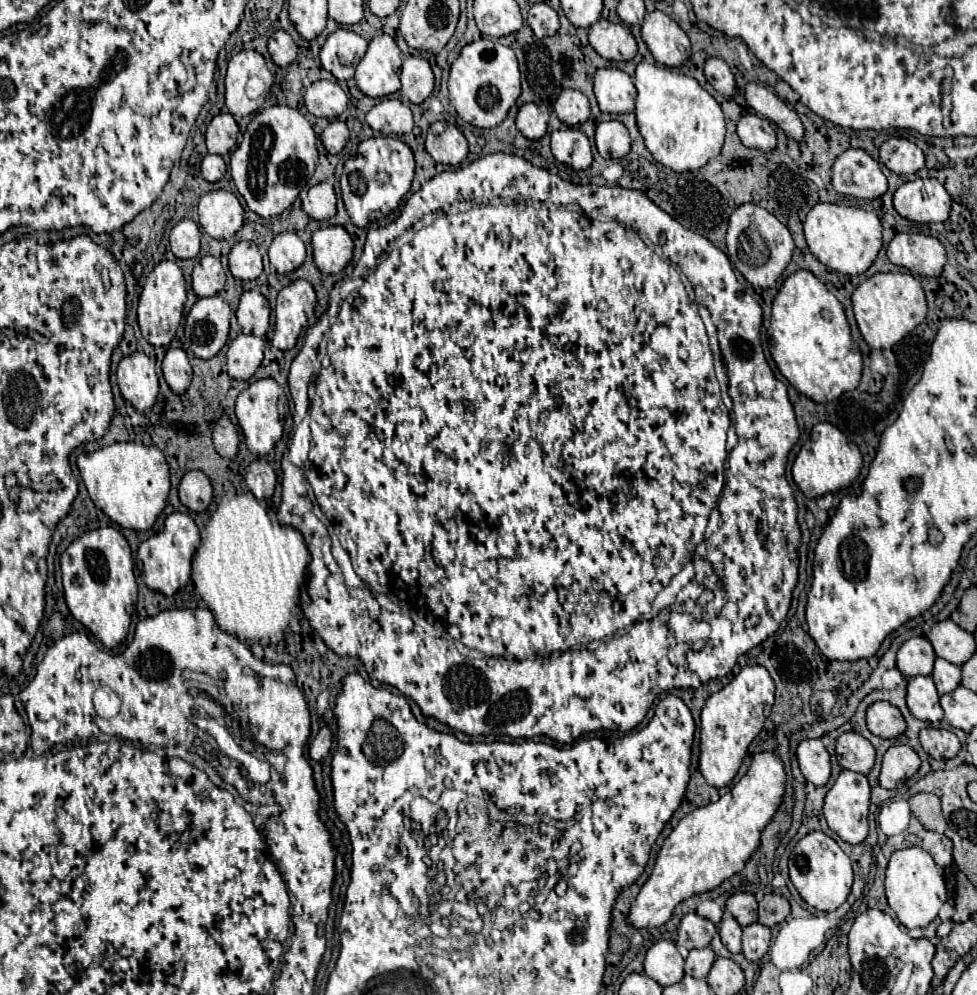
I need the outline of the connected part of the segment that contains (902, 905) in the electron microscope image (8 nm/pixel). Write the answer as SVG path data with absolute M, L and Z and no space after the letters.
M906 847L892 853L886 867L886 897L898 921L908 929L926 927L946 903L946 883L942 867L938 867L928 851L922 847Z

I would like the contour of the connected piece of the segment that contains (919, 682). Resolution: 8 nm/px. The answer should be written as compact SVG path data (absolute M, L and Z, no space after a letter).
M918 675L908 679L908 695L906 703L910 713L916 719L928 721L928 723L938 723L942 719L942 707L938 703L938 691L928 675Z

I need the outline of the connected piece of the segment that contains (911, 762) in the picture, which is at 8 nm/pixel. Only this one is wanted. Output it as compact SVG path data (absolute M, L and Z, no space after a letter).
M892 745L884 753L880 769L880 785L884 789L896 789L908 777L912 777L920 767L920 757L908 745Z

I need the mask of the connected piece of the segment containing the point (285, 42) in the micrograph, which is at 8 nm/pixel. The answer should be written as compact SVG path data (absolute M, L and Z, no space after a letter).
M276 31L270 39L268 39L268 53L272 57L272 61L280 67L290 65L296 59L298 47L294 43L294 39L286 33L286 31Z

